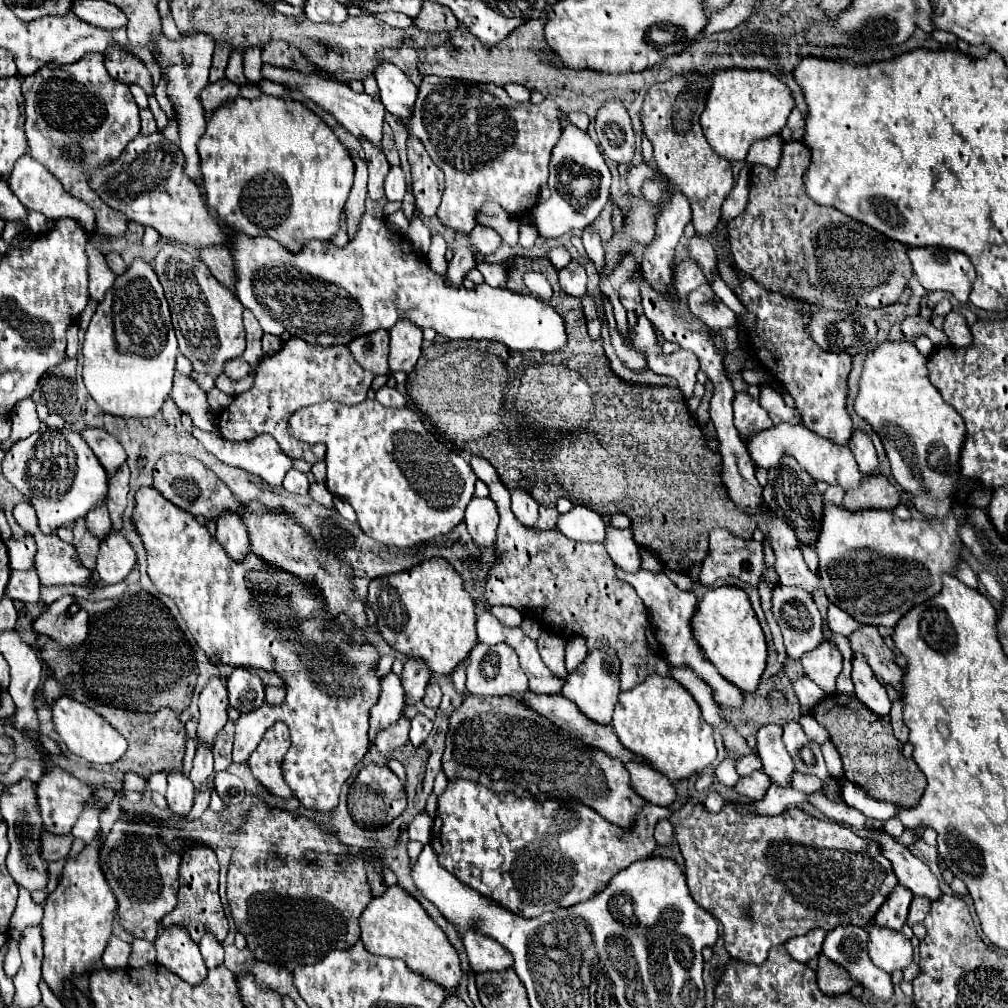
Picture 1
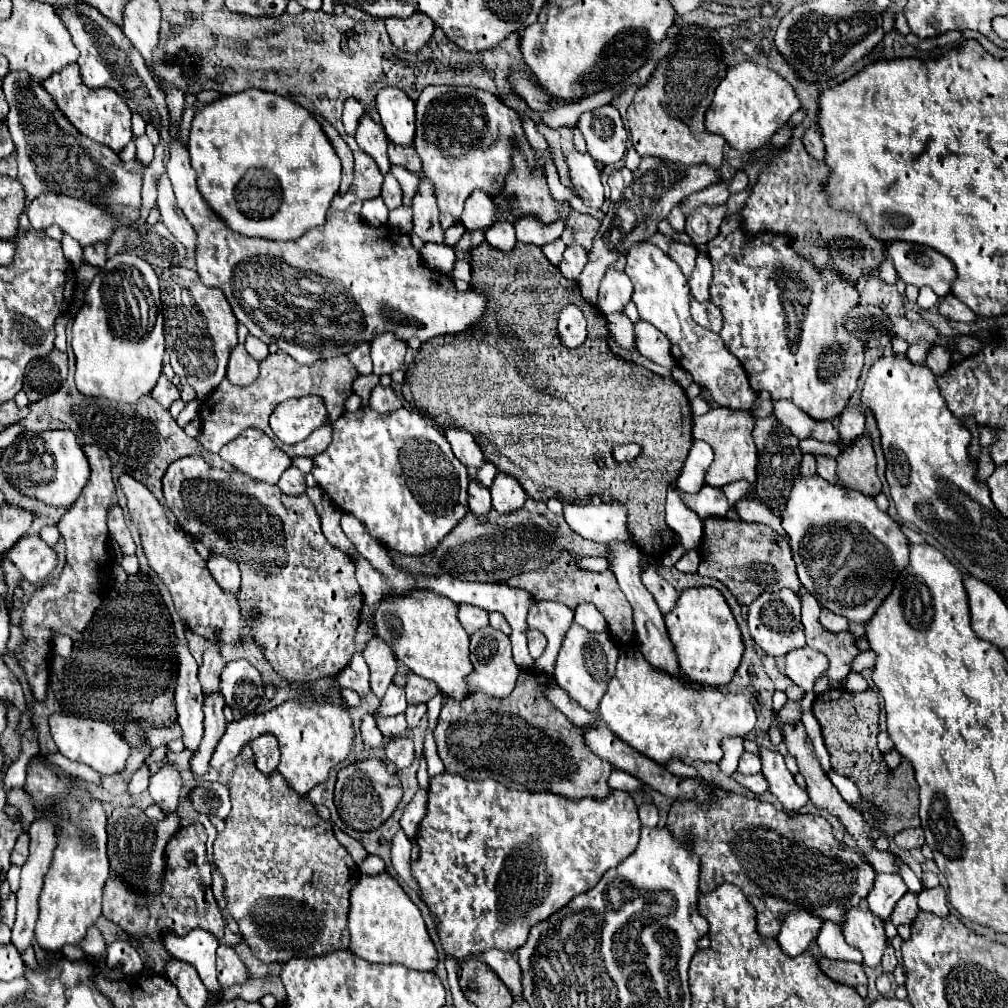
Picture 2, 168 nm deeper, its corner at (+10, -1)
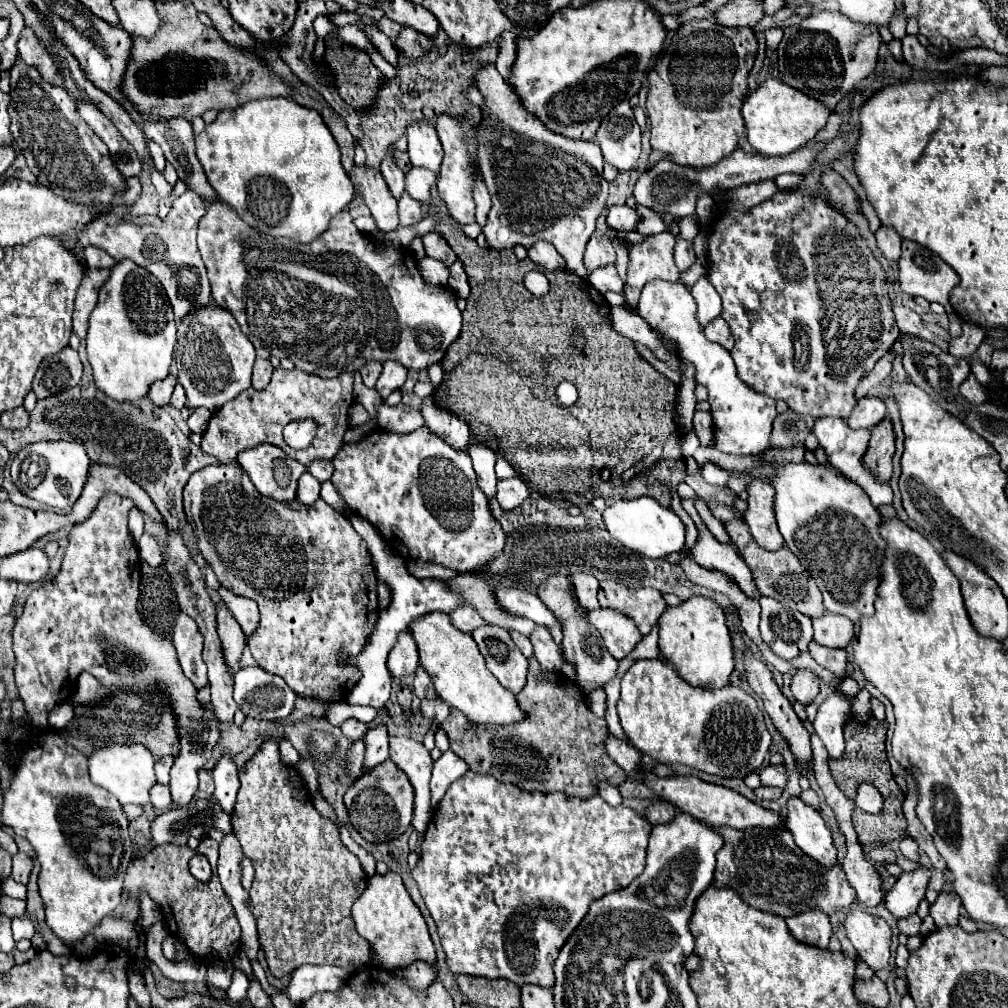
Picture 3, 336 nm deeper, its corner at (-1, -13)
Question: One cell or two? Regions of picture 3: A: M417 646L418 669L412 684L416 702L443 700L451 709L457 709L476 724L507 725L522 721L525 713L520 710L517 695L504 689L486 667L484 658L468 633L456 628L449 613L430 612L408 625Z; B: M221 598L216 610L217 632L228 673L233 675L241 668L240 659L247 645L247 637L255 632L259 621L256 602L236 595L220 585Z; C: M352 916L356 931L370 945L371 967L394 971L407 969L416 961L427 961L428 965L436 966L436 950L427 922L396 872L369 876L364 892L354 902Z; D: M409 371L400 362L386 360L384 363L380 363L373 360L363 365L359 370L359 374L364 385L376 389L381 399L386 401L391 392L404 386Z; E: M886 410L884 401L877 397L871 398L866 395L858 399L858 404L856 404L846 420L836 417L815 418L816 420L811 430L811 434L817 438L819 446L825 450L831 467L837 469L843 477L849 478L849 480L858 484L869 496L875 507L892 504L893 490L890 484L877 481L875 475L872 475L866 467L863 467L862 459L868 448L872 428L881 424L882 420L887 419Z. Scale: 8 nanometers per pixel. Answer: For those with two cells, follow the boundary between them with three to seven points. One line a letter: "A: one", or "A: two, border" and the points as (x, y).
A: two, border (419, 665), (429, 676), (438, 698)
B: two, border (222, 598), (227, 610), (246, 637)
C: one
D: two, border (383, 363), (381, 372), (374, 384), (375, 388)
E: two, border (845, 420), (852, 428), (865, 428), (870, 431)

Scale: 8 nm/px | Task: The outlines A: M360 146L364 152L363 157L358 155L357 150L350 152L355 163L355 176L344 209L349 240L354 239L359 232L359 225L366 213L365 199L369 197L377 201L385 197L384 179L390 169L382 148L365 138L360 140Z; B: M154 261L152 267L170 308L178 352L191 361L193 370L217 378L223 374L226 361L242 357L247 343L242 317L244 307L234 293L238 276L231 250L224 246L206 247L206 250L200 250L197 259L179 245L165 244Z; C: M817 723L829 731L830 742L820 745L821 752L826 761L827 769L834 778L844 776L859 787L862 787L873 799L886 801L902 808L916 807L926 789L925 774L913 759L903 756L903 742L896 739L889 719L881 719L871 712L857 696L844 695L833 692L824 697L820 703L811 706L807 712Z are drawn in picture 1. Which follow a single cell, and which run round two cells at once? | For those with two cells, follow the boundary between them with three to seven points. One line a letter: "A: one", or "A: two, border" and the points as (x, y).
A: two, border (363, 157), (367, 166), (368, 196)
B: two, border (200, 257), (200, 260), (210, 272), (233, 292)
C: two, border (830, 741), (840, 757), (844, 775)

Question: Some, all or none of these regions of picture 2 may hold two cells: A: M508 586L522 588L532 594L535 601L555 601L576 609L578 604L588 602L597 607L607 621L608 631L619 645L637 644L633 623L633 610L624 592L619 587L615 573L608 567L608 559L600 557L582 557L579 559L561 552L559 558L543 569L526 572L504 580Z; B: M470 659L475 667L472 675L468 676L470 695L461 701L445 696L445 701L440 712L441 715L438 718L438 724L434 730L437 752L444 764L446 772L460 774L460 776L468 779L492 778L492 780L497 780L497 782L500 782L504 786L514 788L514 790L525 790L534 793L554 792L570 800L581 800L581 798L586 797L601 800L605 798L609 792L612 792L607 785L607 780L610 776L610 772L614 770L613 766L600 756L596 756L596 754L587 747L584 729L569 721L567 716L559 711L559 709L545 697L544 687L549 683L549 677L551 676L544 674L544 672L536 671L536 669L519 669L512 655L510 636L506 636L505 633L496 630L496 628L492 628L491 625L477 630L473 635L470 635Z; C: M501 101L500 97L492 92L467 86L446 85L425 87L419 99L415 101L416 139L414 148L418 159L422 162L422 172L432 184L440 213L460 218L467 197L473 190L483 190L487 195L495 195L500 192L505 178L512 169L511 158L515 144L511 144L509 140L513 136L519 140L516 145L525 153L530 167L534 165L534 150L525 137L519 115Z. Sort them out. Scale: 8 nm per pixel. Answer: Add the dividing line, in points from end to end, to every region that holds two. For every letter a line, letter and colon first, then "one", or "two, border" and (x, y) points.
A: two, border (576, 559), (576, 565), (581, 569), (590, 571), (608, 569)
B: two, border (520, 669), (514, 687), (506, 696), (488, 695), (479, 690), (474, 690), (470, 693)
C: one

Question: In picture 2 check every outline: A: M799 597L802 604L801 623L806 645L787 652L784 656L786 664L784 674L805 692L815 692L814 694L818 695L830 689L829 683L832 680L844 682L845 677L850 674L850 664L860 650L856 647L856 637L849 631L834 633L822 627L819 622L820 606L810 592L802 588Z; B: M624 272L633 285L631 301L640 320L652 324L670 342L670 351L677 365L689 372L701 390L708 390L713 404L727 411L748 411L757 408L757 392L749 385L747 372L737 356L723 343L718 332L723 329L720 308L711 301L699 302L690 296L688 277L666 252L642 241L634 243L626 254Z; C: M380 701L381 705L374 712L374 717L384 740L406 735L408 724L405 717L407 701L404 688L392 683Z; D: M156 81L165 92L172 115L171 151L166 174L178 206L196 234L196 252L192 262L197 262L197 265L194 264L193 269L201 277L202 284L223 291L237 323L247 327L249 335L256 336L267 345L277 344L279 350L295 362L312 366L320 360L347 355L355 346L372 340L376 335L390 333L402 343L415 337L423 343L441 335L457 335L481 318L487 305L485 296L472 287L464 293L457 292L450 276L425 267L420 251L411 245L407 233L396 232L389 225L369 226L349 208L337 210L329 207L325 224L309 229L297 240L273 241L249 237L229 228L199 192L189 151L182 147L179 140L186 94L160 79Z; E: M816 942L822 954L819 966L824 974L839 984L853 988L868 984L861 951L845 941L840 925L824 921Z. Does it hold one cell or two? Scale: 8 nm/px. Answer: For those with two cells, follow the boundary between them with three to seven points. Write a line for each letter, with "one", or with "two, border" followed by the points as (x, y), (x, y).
A: two, border (806, 645), (817, 649), (825, 657), (827, 663), (821, 675), (814, 682), (812, 691)
B: two, border (691, 298), (689, 300), (690, 316), (706, 329), (711, 329), (717, 333)
C: two, border (404, 713), (401, 712), (383, 718), (376, 718)
D: one
E: two, border (822, 957), (826, 956), (862, 964)

